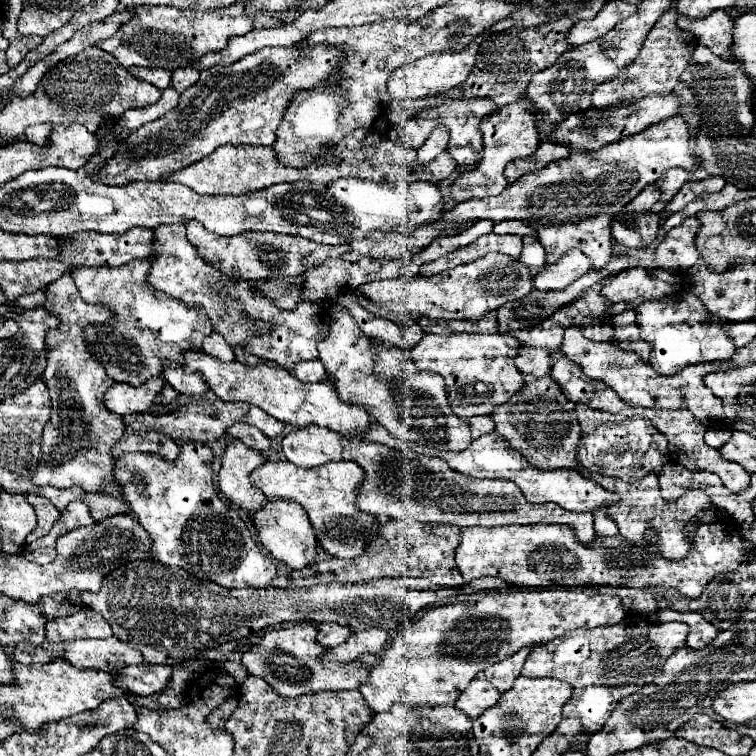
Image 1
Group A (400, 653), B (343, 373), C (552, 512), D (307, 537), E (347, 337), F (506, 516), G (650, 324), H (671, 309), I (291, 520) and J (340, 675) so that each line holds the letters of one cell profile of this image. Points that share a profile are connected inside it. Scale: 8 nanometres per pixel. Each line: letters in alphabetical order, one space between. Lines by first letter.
A
B E
C F
D I
G H
J

